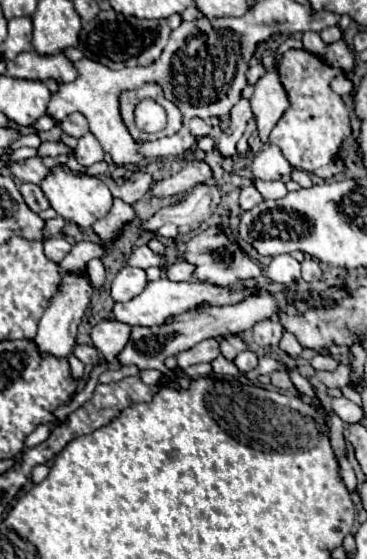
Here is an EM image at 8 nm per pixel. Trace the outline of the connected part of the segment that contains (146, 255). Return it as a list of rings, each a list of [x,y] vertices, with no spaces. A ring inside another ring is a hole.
[[[140,246],[132,252],[132,256],[128,258],[130,266],[138,266],[138,268],[150,268],[150,266],[164,266],[166,264],[166,256],[156,254],[154,250],[150,250],[148,246]]]

